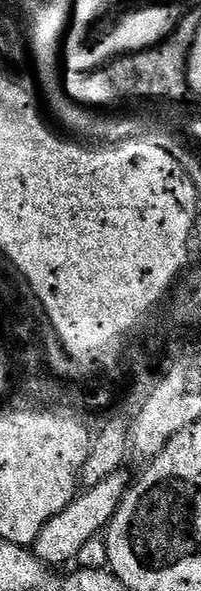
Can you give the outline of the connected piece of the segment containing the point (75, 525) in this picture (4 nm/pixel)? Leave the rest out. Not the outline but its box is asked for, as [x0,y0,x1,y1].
[31,471,131,566]

